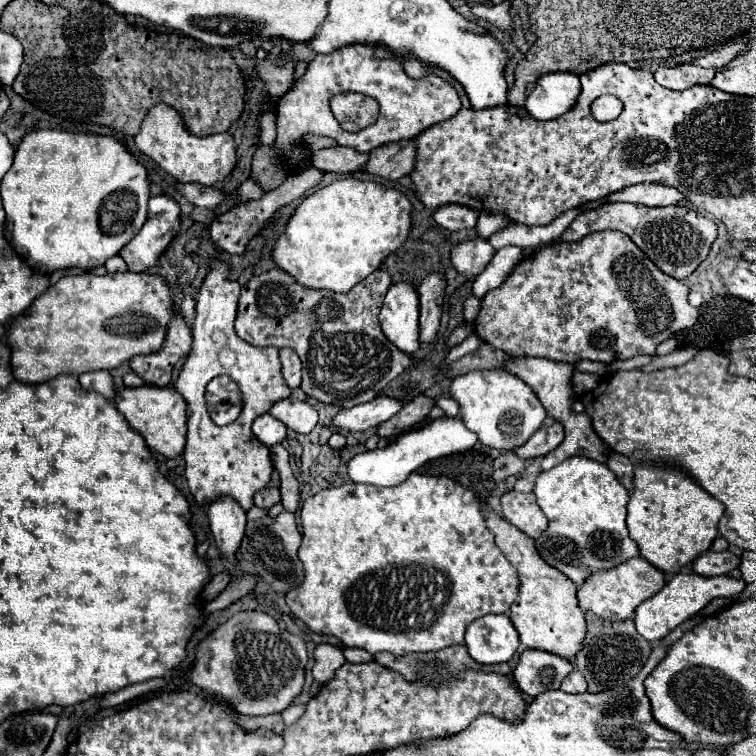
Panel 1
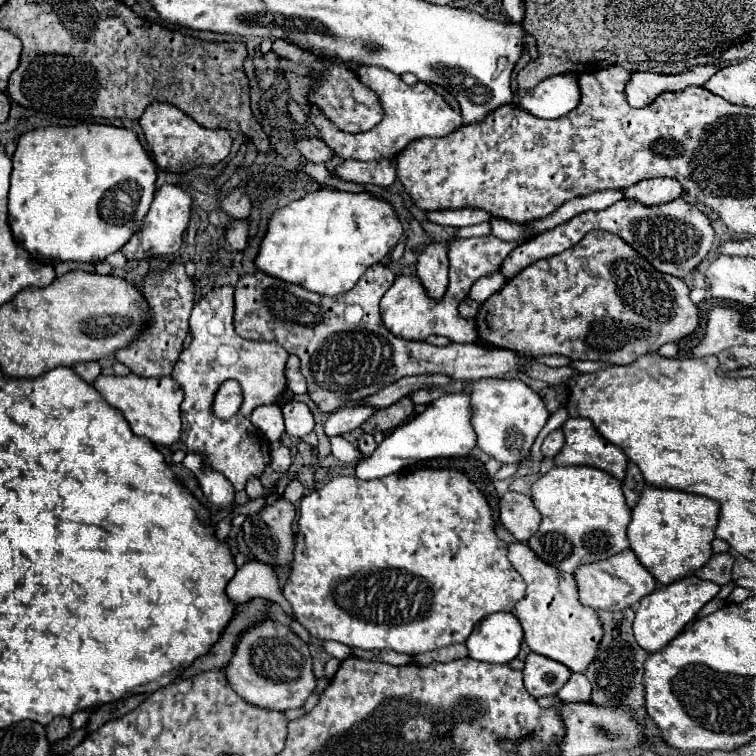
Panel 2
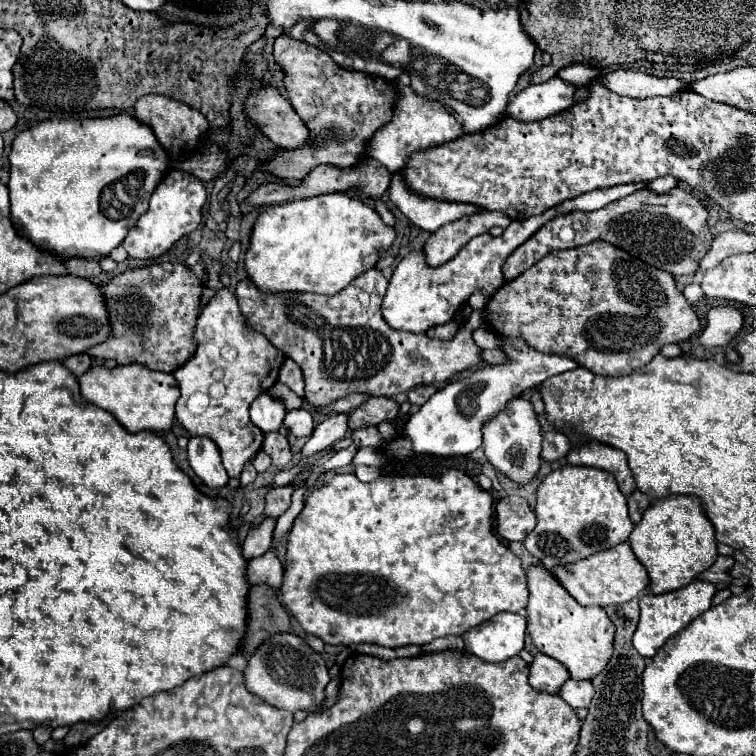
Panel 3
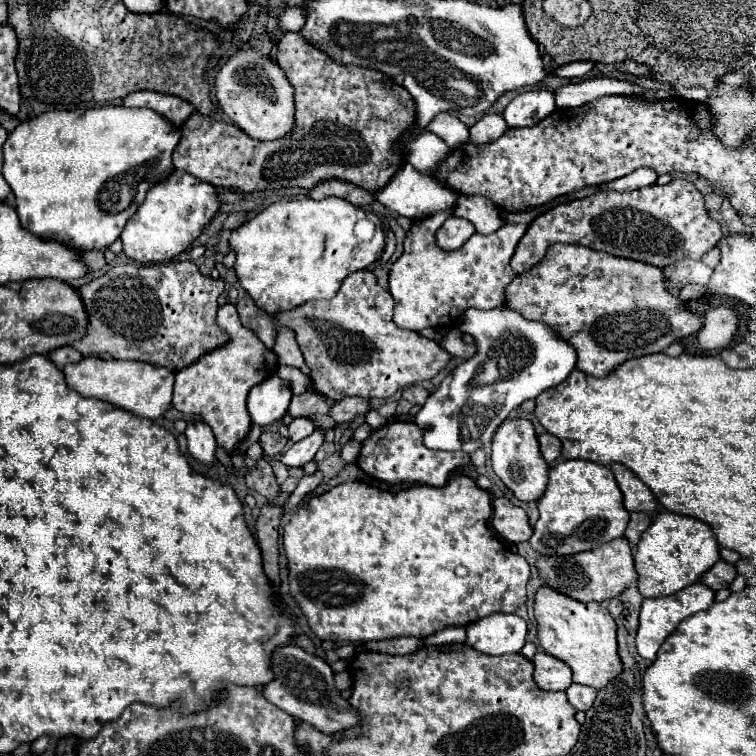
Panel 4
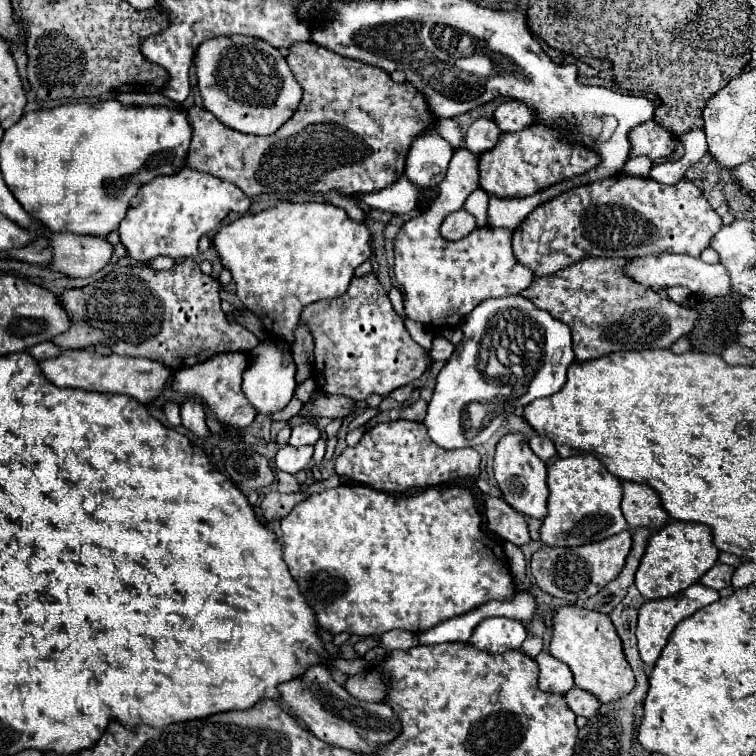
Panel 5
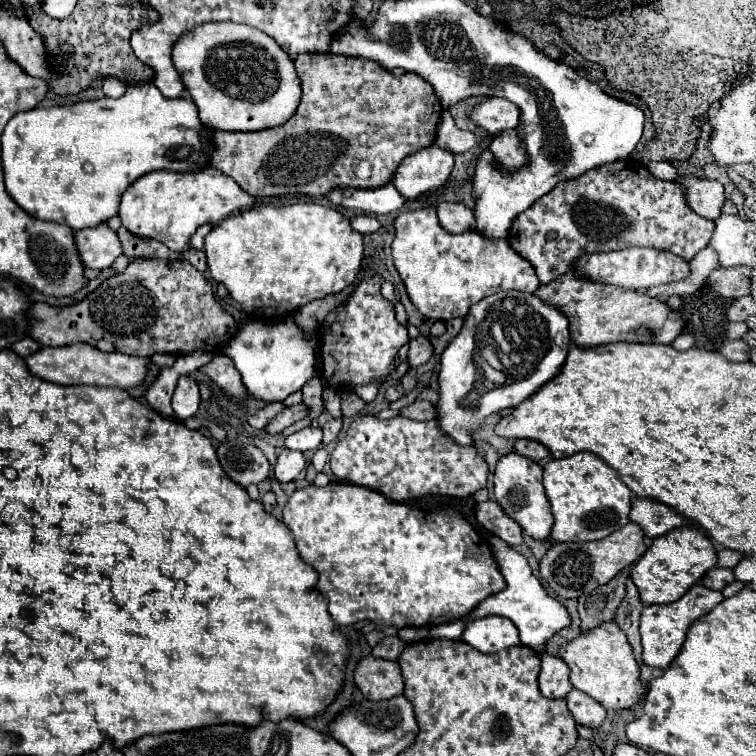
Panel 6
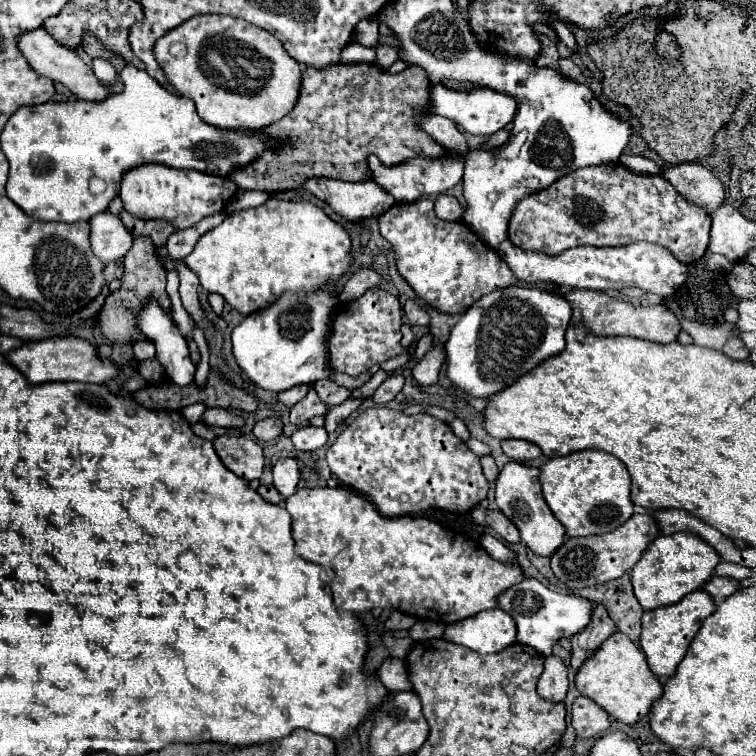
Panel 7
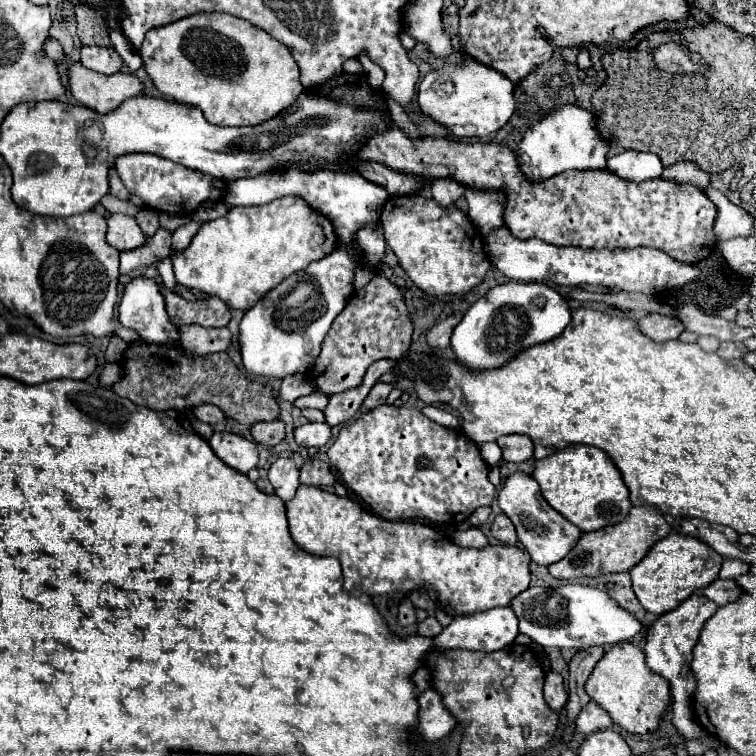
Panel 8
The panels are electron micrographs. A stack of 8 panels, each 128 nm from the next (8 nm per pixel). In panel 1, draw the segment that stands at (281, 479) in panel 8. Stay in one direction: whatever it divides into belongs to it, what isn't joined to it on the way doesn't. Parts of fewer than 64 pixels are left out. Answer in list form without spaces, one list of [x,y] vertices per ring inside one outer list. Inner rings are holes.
[[[376,396],[372,402],[354,406],[350,410],[340,410],[334,416],[334,426],[350,432],[362,432],[390,420],[392,416],[396,416],[396,412],[400,412],[402,406],[404,406],[404,400],[400,398]]]

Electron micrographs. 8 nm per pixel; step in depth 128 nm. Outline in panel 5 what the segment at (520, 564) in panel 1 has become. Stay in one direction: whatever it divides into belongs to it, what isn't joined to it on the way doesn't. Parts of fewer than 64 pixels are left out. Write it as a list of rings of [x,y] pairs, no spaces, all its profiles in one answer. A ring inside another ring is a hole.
[[[560,606],[556,608],[552,622],[554,630],[550,640],[550,654],[570,666],[574,684],[578,688],[592,692],[600,702],[618,700],[634,688],[632,668],[624,658],[622,642],[608,614],[580,606]]]

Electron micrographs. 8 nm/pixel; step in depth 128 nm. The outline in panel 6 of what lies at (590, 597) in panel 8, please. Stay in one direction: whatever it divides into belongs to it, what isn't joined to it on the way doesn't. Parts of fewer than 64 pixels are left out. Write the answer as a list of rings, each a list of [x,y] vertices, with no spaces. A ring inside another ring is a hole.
[[[492,536],[490,538],[490,544],[492,544],[492,550],[494,550],[494,556],[496,556],[496,562],[500,566],[500,572],[504,576],[504,580],[508,582],[508,586],[504,588],[504,592],[500,594],[492,594],[488,596],[482,604],[478,604],[466,618],[460,618],[460,620],[452,620],[448,624],[440,624],[440,626],[432,626],[430,632],[428,632],[428,638],[446,638],[446,640],[460,640],[462,638],[462,632],[468,624],[468,620],[478,620],[478,618],[484,618],[484,616],[504,616],[508,620],[512,620],[516,624],[516,628],[520,630],[520,640],[530,646],[530,648],[536,648],[540,652],[544,652],[544,642],[554,634],[558,632],[560,628],[568,626],[570,624],[570,618],[568,618],[568,612],[566,608],[552,596],[548,596],[548,592],[544,590],[542,582],[532,574],[526,558],[522,554],[518,554],[514,548],[510,548],[504,540]]]

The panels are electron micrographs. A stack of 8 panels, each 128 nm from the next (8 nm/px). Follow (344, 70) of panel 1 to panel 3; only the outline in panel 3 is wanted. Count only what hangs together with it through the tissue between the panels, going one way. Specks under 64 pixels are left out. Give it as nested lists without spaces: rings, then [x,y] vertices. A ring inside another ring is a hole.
[[[398,82],[396,90],[398,98],[396,98],[396,108],[392,112],[392,120],[384,128],[378,128],[374,138],[368,140],[368,156],[382,162],[392,174],[402,170],[404,160],[418,148],[438,146],[442,142],[456,140],[460,138],[460,134],[464,134],[462,124],[438,100],[418,96],[416,92],[412,92],[410,86],[402,86]]]

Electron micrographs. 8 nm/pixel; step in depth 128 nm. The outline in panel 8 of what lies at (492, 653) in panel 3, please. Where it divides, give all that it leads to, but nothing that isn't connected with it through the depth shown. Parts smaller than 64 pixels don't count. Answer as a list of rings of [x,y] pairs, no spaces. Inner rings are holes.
[[[492,608],[486,612],[476,612],[470,616],[454,618],[436,638],[436,648],[466,648],[466,650],[482,650],[482,652],[494,652],[510,646],[518,636],[518,618],[514,616],[512,608]]]

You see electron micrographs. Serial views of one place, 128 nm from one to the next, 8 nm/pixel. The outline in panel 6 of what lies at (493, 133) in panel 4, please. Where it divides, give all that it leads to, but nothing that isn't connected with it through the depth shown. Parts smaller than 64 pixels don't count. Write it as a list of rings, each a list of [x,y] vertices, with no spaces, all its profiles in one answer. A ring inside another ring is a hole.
[[[442,112],[442,120],[440,120],[438,132],[436,132],[436,144],[450,152],[466,152],[466,150],[472,150],[472,148],[484,144],[484,140],[478,138],[470,130],[458,130],[454,126],[450,112]]]

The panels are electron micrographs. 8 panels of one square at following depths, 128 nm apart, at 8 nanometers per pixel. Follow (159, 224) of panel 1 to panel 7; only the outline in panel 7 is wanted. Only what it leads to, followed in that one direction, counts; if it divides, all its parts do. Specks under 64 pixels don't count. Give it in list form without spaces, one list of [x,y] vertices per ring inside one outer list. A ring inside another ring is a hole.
[[[144,164],[124,174],[120,198],[124,202],[124,210],[134,218],[166,220],[176,232],[180,232],[206,216],[222,212],[236,192],[236,184],[224,176],[212,176],[198,170],[176,170],[162,164]]]

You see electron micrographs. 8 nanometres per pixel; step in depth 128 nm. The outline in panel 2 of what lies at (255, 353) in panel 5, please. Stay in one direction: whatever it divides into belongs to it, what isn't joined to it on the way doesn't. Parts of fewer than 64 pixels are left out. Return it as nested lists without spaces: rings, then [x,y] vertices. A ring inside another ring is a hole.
[[[270,404],[270,406],[258,406],[252,412],[252,424],[264,432],[264,436],[270,442],[278,442],[280,436],[284,434],[284,420],[282,420],[282,412],[280,406]]]

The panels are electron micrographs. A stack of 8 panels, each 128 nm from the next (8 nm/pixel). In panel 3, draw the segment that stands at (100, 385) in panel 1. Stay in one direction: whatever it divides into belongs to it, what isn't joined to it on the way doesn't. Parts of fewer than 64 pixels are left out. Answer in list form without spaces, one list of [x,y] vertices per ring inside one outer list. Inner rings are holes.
[[[88,354],[70,356],[68,360],[64,360],[64,366],[66,366],[68,370],[72,370],[76,376],[82,376],[82,374],[90,368],[90,356],[88,356]]]

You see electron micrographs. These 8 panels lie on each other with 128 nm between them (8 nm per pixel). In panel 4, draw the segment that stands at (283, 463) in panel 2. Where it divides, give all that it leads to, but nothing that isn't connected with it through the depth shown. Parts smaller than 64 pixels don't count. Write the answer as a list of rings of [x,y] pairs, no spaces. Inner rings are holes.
[[[262,432],[258,442],[260,442],[264,454],[270,456],[270,458],[280,456],[286,450],[286,444],[288,444],[288,440],[284,436],[280,436],[278,432]]]

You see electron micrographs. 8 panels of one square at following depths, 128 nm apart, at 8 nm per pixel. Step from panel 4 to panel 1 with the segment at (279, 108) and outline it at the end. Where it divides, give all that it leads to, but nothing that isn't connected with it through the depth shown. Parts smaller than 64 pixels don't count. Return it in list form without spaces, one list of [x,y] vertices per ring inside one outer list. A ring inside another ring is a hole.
[[[338,146],[326,148],[312,156],[312,164],[324,172],[338,172],[338,174],[352,174],[358,172],[368,162],[368,154],[356,152],[354,148]]]

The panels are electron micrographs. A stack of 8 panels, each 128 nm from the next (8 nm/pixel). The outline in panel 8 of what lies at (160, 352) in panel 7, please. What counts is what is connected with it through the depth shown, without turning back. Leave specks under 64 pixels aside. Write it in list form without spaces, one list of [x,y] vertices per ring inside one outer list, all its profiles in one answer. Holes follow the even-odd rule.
[[[134,278],[126,284],[124,298],[122,298],[122,304],[120,304],[120,322],[122,322],[122,326],[136,330],[146,342],[168,344],[168,346],[176,346],[176,348],[182,346],[180,344],[180,332],[172,324],[172,320],[166,312],[164,296],[160,294],[160,290],[158,290],[158,286],[152,278]]]

